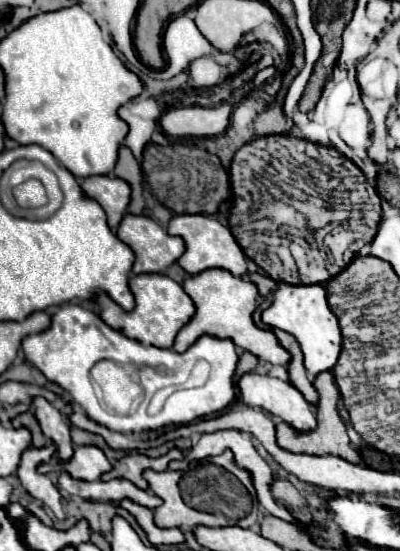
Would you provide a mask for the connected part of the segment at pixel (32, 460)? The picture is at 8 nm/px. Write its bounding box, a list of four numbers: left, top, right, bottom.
[17,447,65,519]

